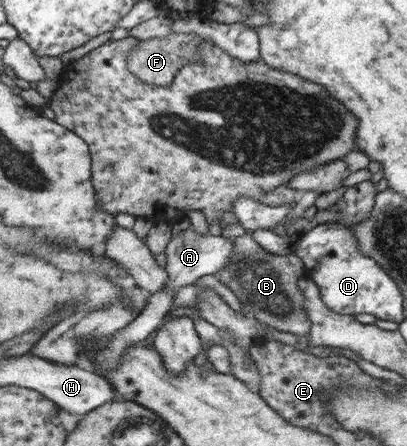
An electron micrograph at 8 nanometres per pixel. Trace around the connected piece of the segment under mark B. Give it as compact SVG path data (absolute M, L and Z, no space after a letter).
M243 235L232 239L235 243L235 254L228 257L228 266L216 273L216 279L228 287L241 303L249 307L253 317L268 327L287 331L297 337L307 334L310 319L307 319L302 306L303 294L295 286L298 277L304 275L302 262L292 251L282 257L267 253L252 236Z

